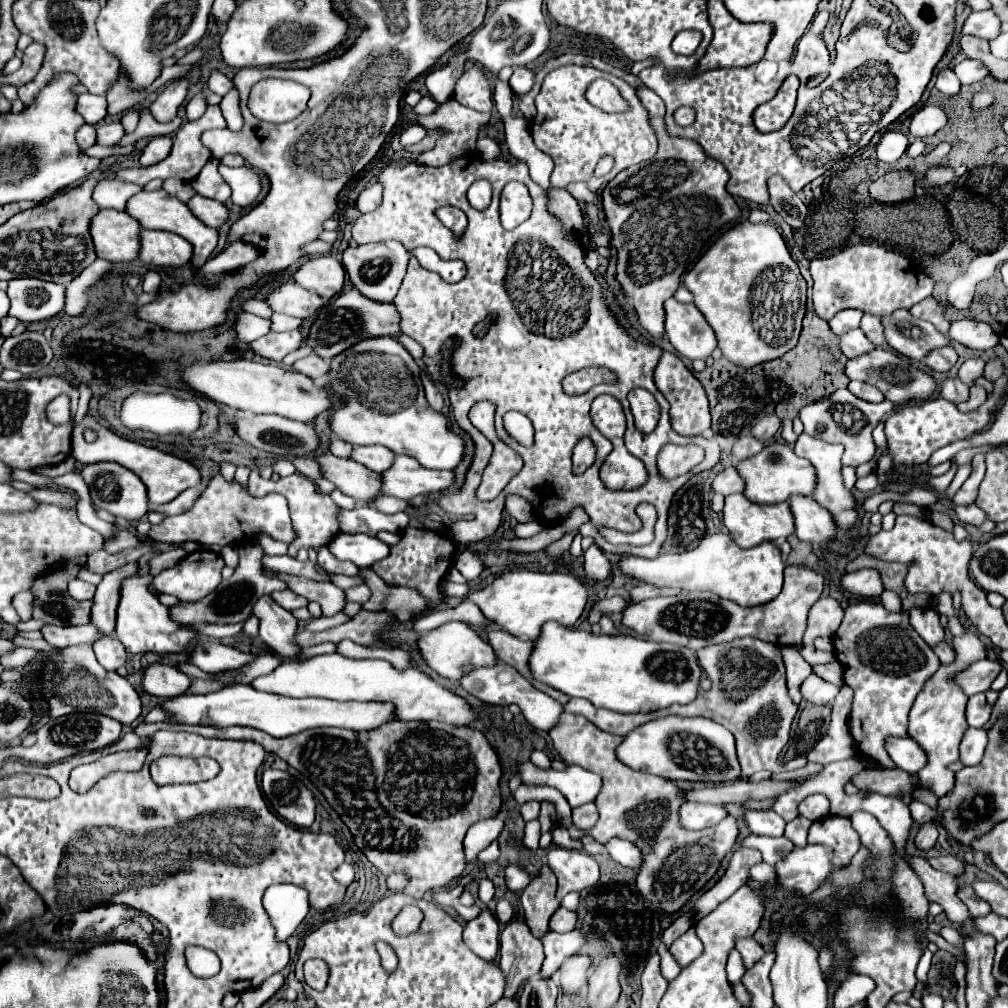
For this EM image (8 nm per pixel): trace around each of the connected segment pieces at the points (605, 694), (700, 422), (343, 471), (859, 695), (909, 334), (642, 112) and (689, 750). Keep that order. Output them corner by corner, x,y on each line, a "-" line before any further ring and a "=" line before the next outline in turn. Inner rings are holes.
546,622
542,626
542,636
534,640
534,652
530,654
530,672
534,672
534,680
548,684
568,696
586,698
596,708
606,708
612,712
654,712
672,704
690,704
696,698
702,668
696,660
696,652
678,644
652,642
632,634
594,636
592,632
562,628
560,624
=
670,352
662,354
654,370
654,382
670,404
671,425
675,432
682,436
700,436
706,428
710,428
706,392
702,384
694,378
694,374
684,366
684,362
676,354
670,354
=
332,452
316,454
314,460
318,462
322,476
330,480
340,492
352,496
356,500
356,506
368,504
380,494
380,474
368,470
366,466
350,458
338,458
=
860,600
851,603
836,632
834,650
836,658
844,666
844,682
854,690
850,732
852,736
856,736
854,742
860,754
888,768
894,768
890,756
884,750
884,738
906,736
908,712
926,680
940,668
940,662
934,650
918,636
918,632
914,632
914,628
906,624
906,616
884,616
882,612
882,606
874,602
=
896,310
894,314
884,316
882,322
890,348
912,360
926,358
934,348
950,346
946,334
938,332
930,322
910,316
908,310
=
562,66
558,70
552,70
546,78
544,78
544,84
542,84
542,90
538,92
536,96
536,110
538,114
534,116
536,122
532,122
530,126
530,132
532,132
532,138
534,138
534,144
538,150
542,150
544,154
548,154
552,160
554,160
554,178
552,178
552,188
566,188
570,182
586,182
588,188
592,192
598,192
602,190
618,172
630,168
632,164
638,164
638,162
644,162
644,160
650,160
654,154
656,154
656,148
658,148
658,140
654,136
654,130
650,128
650,116
646,114
646,108
642,108
642,102
638,100
636,96
636,90
612,76
612,74
606,74
606,72
600,72
596,68
590,68
590,66
-
598,78
606,78
610,80
612,84
616,84
616,88
620,90
620,94
628,100
630,104
630,110
626,114
608,114
596,106
592,106
588,100
586,100
586,90
588,86
598,80
-
602,156
612,156
614,158
614,168
606,174
606,176
596,176
594,170
596,170
596,164
=
662,716
650,720
630,734
624,736
622,744
616,748
618,760
632,770
656,774
668,780
688,780
688,782
732,782
740,776
740,766
734,750
734,736
726,732
724,726
714,720
696,716

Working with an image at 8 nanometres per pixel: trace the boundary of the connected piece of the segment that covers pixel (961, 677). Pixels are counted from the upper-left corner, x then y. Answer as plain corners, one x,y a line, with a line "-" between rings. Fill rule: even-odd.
984,658
984,660
970,664
970,668
964,668
962,672
958,672
954,682
962,688
966,696
972,696
972,694
990,690
990,684
994,682
1000,670
1002,670
1002,664
998,660

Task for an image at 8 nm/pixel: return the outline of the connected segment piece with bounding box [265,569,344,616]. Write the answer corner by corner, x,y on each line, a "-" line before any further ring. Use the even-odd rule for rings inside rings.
266,569
265,574
269,577
278,577
286,580
288,588
308,600
316,600
322,606
322,616
334,616
344,608
344,590
336,588
334,584
328,582
314,582
308,578
296,578
296,576
286,573
271,572

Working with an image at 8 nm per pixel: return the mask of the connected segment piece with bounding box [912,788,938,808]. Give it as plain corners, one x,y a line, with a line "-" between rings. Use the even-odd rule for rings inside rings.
914,788
914,790
912,790
912,796
914,796
916,800
920,800
929,806
932,806
932,808
936,808
936,806
938,806
938,797
936,797
928,790
920,790
920,788

